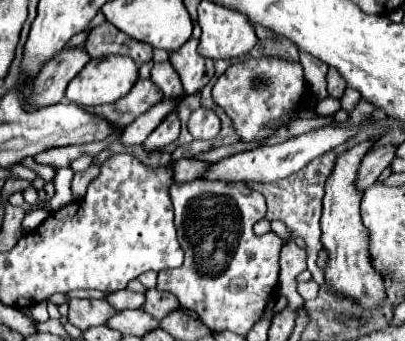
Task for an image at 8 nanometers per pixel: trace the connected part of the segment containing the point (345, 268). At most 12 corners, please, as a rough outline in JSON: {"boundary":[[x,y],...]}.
{"boundary":[[380,137],[346,149],[328,177],[322,245],[334,293],[376,307],[382,277],[370,265],[356,187]]}

